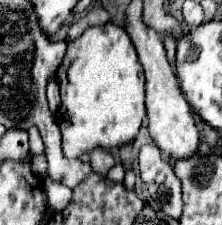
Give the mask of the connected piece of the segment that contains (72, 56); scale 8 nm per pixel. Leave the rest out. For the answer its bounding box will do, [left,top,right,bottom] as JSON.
[57,27,145,159]

